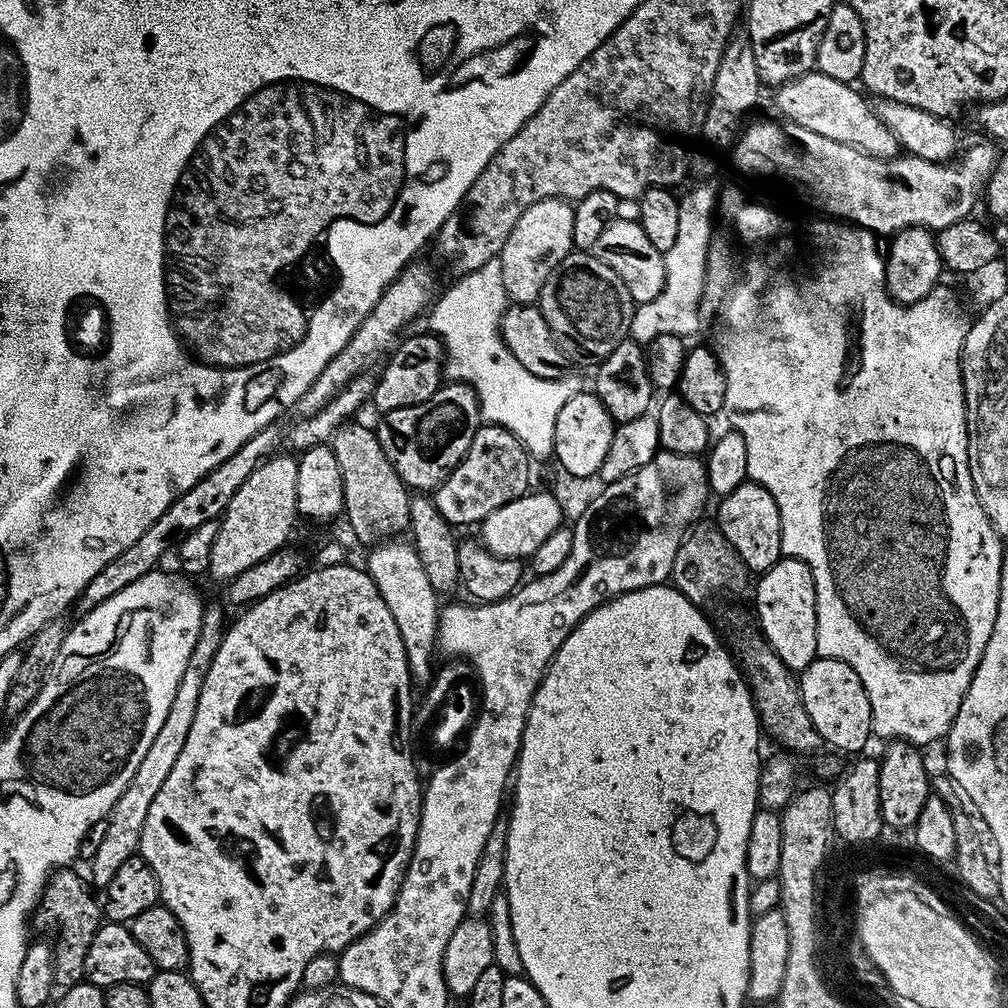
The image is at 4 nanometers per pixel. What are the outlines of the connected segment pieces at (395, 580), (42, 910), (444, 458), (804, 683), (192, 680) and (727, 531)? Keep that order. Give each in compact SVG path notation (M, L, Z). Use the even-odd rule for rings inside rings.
M393 538L381 542L371 549L366 570L378 586L378 594L382 594L382 602L390 609L394 623L398 625L398 634L402 634L402 646L406 650L408 669L417 685L427 685L433 679L434 667L432 659L438 656L440 638L441 597L430 586L426 579L426 570L422 570L422 562L418 562L418 554L411 543L403 539Z
M65 866L55 869L47 877L40 903L34 913L35 919L44 920L48 928L60 928L60 941L54 944L56 961L56 982L61 989L69 988L84 980L86 953L90 951L90 942L102 923L102 904L96 900L93 889L75 872L75 867Z
M459 382L445 383L437 392L430 394L430 398L426 398L426 402L418 402L418 406L402 406L402 410L390 410L383 413L379 419L380 421L375 421L374 424L376 437L378 442L382 442L382 450L386 454L386 458L390 458L390 466L394 466L394 470L398 470L398 478L402 478L402 482L407 484L409 489L420 494L431 493L442 482L446 482L446 478L450 478L450 470L454 470L454 466L458 466L458 462L462 462L462 458L466 458L466 450L470 450L470 442L474 442L474 434L480 429L482 423L480 403L476 397L476 392L468 384Z
M817 658L809 668L804 669L799 673L798 679L800 681L800 693L802 694L802 702L806 706L806 714L810 714L810 722L814 726L814 730L818 730L821 741L825 745L833 744L836 748L841 748L844 752L856 752L852 754L860 754L864 747L868 744L868 739L873 739L874 733L872 730L872 711L870 710L870 698L866 698L866 686L862 686L862 678L858 678L858 674L854 674L854 670L850 670L850 666L846 666L846 662L841 660L825 660Z
M209 603L202 614L202 622L198 630L198 638L194 642L194 650L190 650L190 662L186 662L186 670L182 670L182 682L178 682L178 690L174 690L174 702L170 702L166 722L162 722L162 727L158 729L154 742L150 742L150 750L146 750L146 758L142 758L138 770L134 770L134 778L130 778L126 790L122 790L118 802L114 802L111 812L106 817L108 822L106 835L102 837L102 842L98 846L98 854L94 854L94 858L90 862L90 868L92 868L90 884L93 889L107 889L110 878L114 878L115 872L122 867L122 862L126 862L126 858L137 855L142 838L142 826L146 826L146 814L149 812L158 790L162 790L162 782L166 782L170 770L174 770L174 762L178 762L178 754L182 754L182 746L186 746L186 737L190 735L190 726L194 726L194 713L198 710L198 698L202 698L202 682L206 682L206 674L214 662L214 654L218 654L218 646L222 646L225 631L226 619L224 620L223 610L218 605Z
M745 482L738 490L719 497L714 523L722 530L726 542L734 546L738 558L747 566L749 573L763 574L782 558L782 518L778 514L778 502L761 484Z

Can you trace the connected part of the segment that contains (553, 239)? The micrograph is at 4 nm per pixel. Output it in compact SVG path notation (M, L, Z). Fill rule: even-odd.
M543 200L534 202L522 218L510 230L510 238L506 238L506 246L502 246L499 254L500 277L502 286L506 286L509 301L514 304L536 304L540 299L540 291L550 278L554 266L562 262L568 253L573 251L572 235L574 234L573 205L569 201Z

